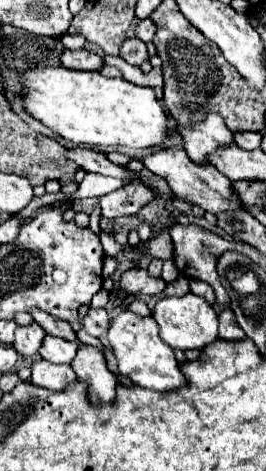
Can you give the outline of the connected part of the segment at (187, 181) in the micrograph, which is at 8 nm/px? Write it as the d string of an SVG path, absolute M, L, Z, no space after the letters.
M178 145L160 149L160 151L150 153L146 157L138 157L138 161L142 161L148 171L162 177L168 183L168 187L172 189L174 197L184 199L188 203L194 203L194 205L202 207L204 211L220 213L220 211L230 211L230 209L244 209L240 205L240 201L234 197L230 181L222 173L218 173L218 169L214 169L210 163L200 165L200 163L190 161L190 157L186 157L186 151Z

